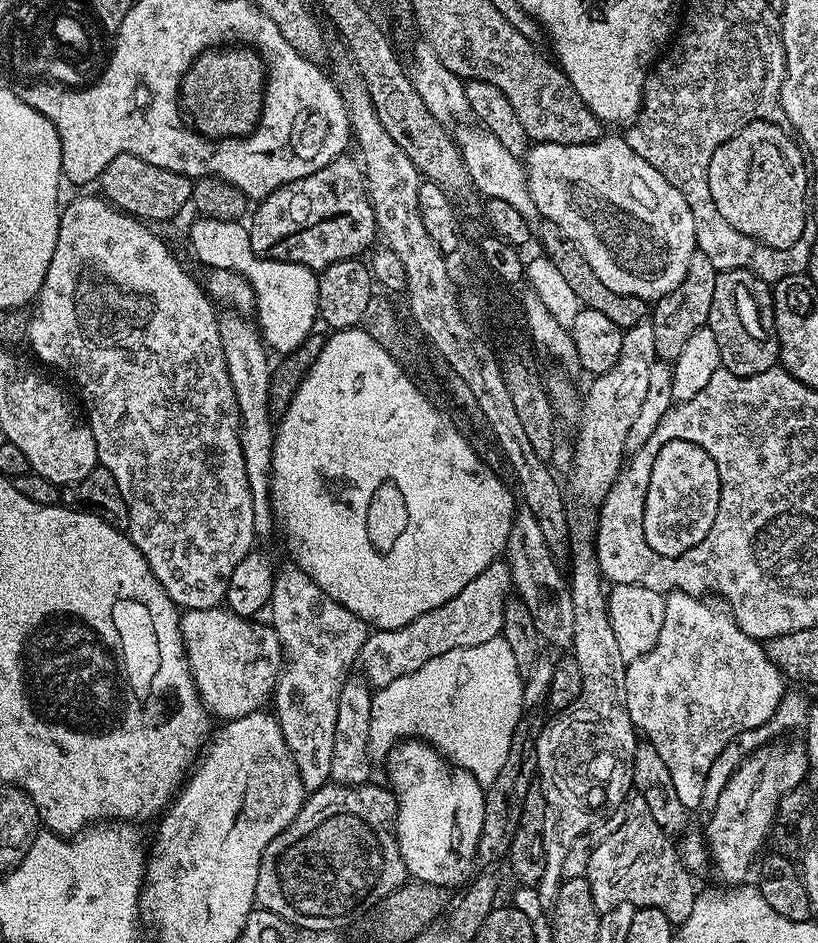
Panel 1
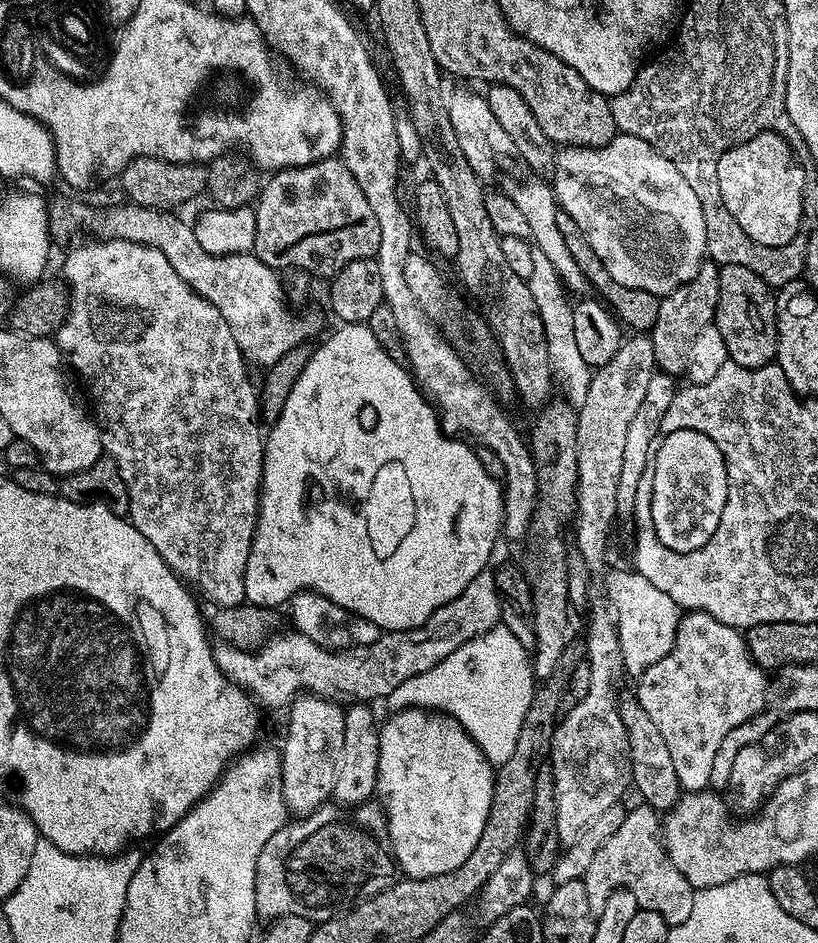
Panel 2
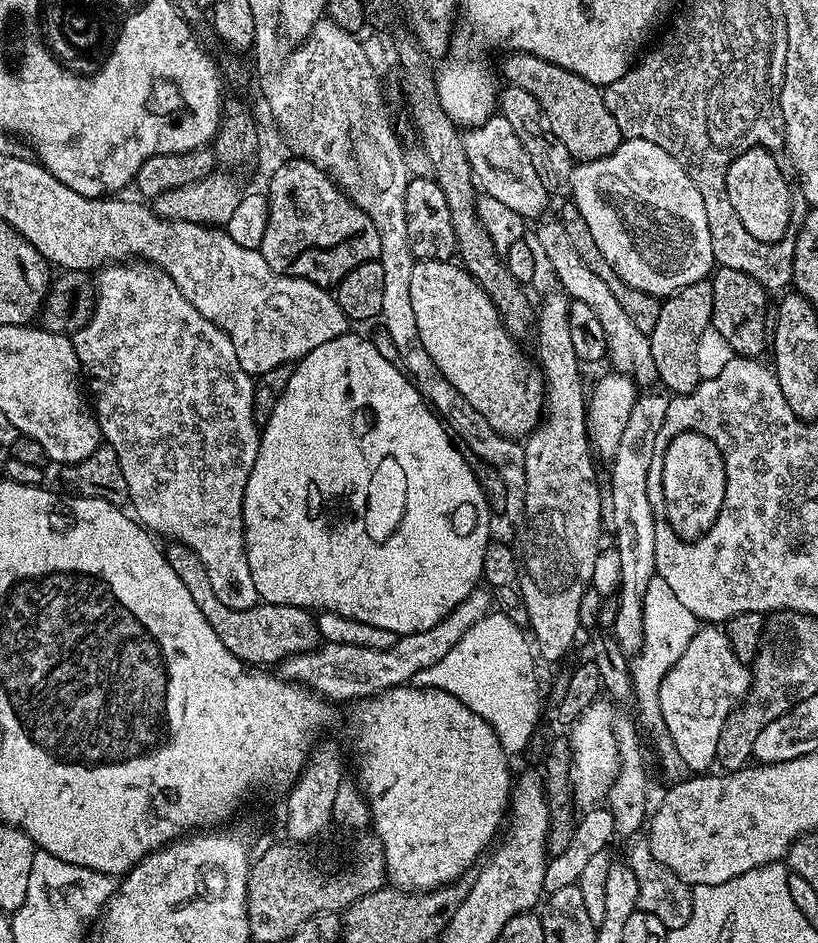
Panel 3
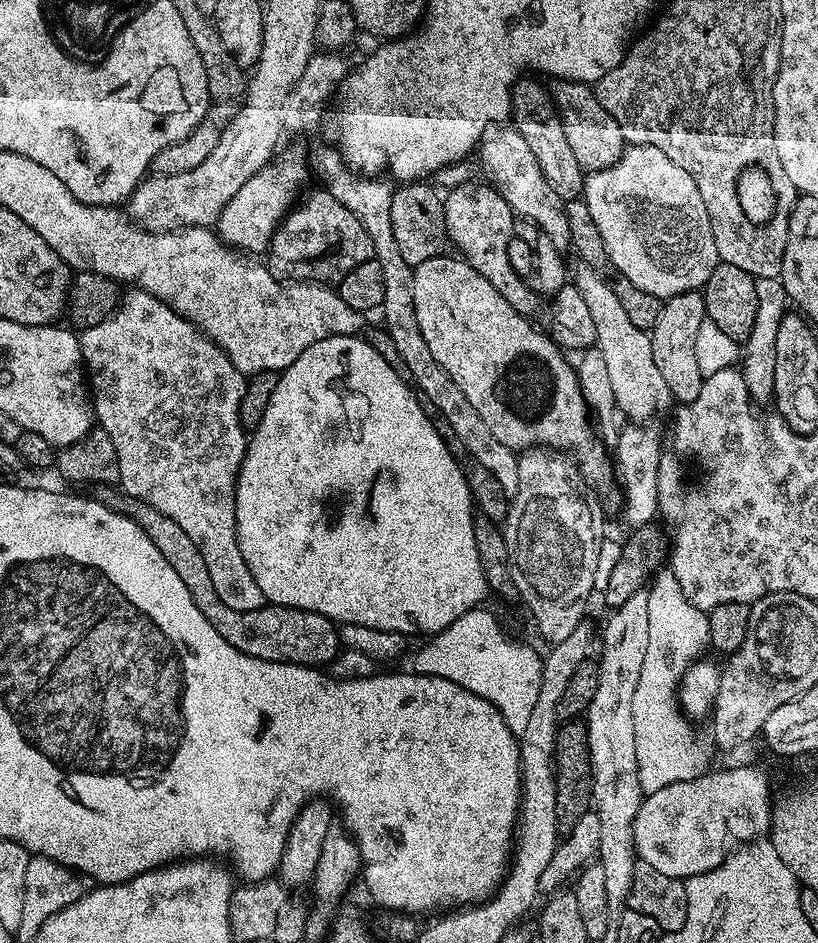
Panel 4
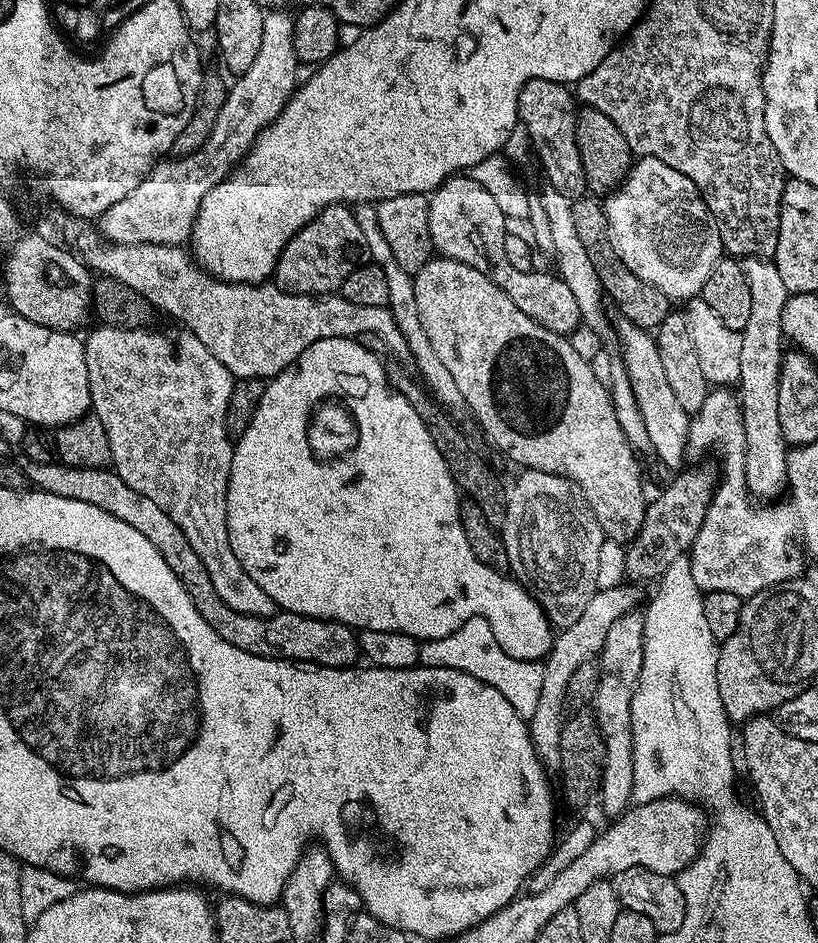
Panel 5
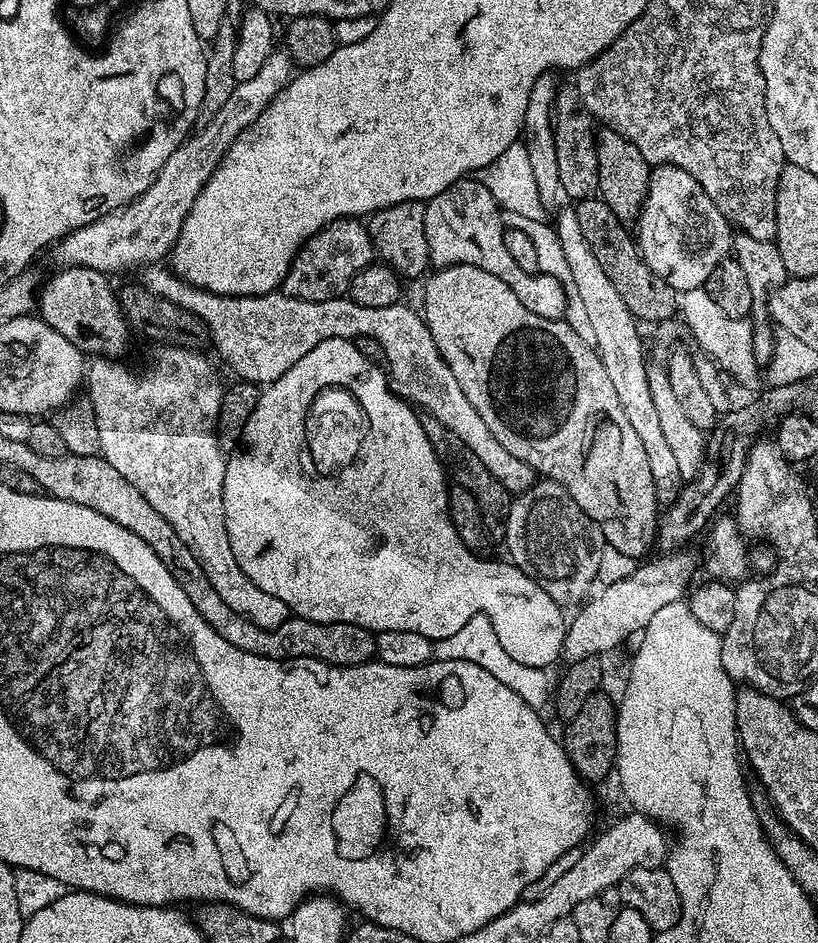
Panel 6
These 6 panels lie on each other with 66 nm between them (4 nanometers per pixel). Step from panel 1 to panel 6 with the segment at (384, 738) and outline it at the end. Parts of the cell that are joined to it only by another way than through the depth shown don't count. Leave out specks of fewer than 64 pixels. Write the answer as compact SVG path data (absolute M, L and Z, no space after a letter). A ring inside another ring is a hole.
M481 614L470 618L470 622L466 622L466 626L461 626L455 634L450 634L450 638L435 641L432 645L432 655L437 660L474 662L474 666L482 666L482 670L494 674L498 682L510 686L510 690L514 690L514 694L518 694L518 698L522 698L524 704L529 704L537 710L543 709L543 704L547 700L549 703L550 700L550 680L548 684L547 676L549 673L543 668L522 666L522 662L518 662L509 649L508 652L504 649L503 643L505 644L505 641L501 633L497 632L490 618Z

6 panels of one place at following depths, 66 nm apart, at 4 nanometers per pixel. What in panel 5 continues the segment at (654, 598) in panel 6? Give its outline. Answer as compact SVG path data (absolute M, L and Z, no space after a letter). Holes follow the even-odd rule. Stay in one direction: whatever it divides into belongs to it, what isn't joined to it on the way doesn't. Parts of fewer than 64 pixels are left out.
M621 582L612 589L597 590L586 603L582 614L578 615L570 626L559 629L555 633L552 649L544 657L542 663L542 690L538 693L538 707L534 714L527 717L528 736L532 739L532 745L536 755L548 766L556 766L560 763L560 743L562 742L562 726L566 719L566 686L570 686L570 678L578 666L589 663L593 658L599 657L602 646L606 642L606 634L610 626L622 618L622 614L633 611L640 600L639 587L628 582Z

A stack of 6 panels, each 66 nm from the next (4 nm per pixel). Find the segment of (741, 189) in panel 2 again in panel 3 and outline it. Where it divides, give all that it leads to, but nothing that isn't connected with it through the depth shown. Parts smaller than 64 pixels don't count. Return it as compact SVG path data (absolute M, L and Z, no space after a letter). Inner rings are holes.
M747 148L728 164L726 178L727 197L735 213L754 238L767 244L776 243L789 233L792 214L792 194L788 182L766 148Z

